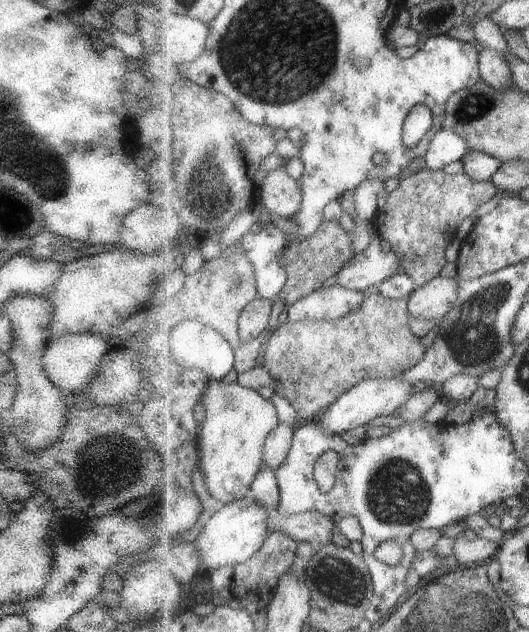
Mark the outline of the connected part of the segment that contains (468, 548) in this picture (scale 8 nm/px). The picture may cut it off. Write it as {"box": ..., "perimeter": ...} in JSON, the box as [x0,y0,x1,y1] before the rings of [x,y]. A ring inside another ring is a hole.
{"box":[454,535,502,565],"perimeter":[[[473,535],[460,536],[454,545],[455,561],[460,564],[481,565],[496,557],[501,546],[502,541],[494,542]]]}

